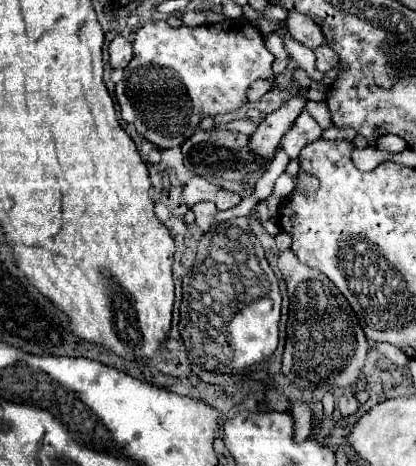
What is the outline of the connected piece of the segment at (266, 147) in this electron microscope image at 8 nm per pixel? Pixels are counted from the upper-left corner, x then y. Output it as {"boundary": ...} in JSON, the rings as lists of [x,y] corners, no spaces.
{"boundary":[[[300,92],[292,94],[284,106],[280,106],[260,122],[258,130],[250,136],[250,148],[264,160],[272,158],[276,146],[280,144],[280,138],[290,130],[294,120],[300,116],[304,104],[306,98]]]}

